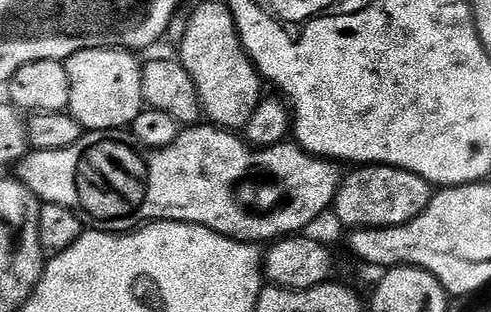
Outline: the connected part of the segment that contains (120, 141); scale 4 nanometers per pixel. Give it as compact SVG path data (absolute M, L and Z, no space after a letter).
M191 124L180 129L177 140L160 150L150 150L148 146L141 146L135 141L135 137L126 129L121 130L92 130L84 133L77 144L60 150L36 150L32 149L17 163L17 177L31 189L39 198L40 203L63 205L71 209L84 223L89 224L92 230L106 230L108 232L130 232L149 222L192 222L198 226L209 228L218 234L224 234L226 238L236 238L238 242L250 242L252 244L271 244L288 235L298 235L306 231L306 226L311 226L323 213L332 209L335 201L335 193L339 190L341 181L340 167L334 161L325 158L316 158L313 154L305 153L297 144L284 140L277 146L265 146L256 148L248 144L238 133L224 130L223 127L214 124Z

